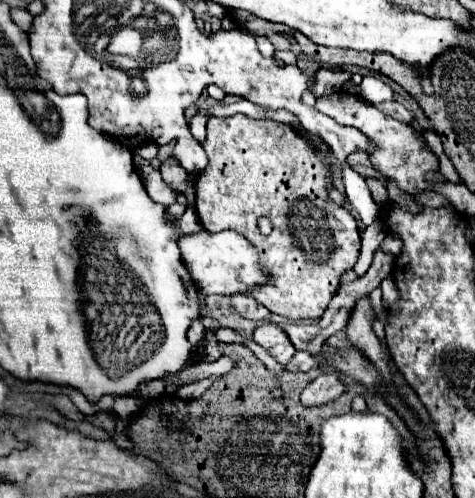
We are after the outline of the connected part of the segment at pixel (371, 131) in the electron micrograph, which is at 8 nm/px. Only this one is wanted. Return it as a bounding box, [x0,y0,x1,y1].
[314,91,438,195]

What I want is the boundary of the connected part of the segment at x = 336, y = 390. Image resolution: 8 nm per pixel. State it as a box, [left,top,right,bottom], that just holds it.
[302,374,346,407]

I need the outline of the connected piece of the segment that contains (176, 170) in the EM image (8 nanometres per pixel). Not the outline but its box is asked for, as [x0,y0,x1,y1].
[160,161,188,193]

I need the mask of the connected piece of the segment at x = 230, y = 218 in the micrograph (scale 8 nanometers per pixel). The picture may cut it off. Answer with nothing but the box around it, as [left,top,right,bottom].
[194,113,360,321]

